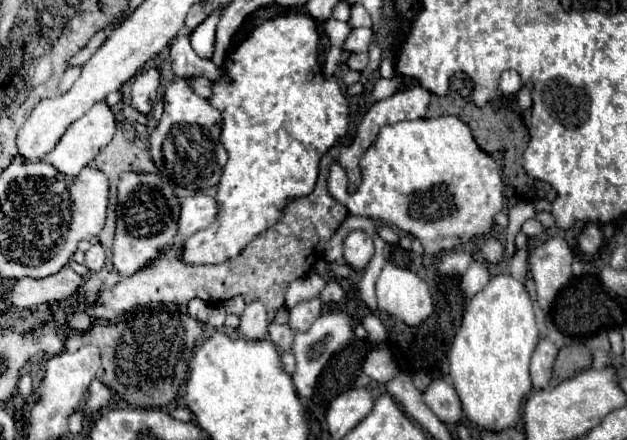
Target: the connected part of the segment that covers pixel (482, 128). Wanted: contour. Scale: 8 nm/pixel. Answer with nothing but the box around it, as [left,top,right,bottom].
[426,91,554,201]

